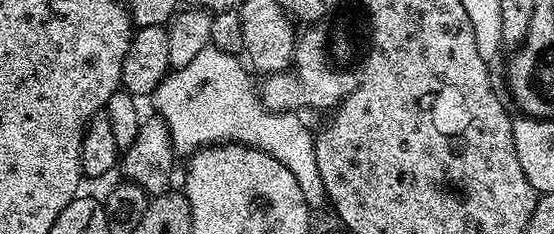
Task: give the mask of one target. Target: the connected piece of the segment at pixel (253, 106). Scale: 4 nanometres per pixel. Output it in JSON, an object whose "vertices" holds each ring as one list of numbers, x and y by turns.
{"vertices":[[213,47,198,52,185,67,168,72,165,80,158,85,153,94,154,112,163,118,169,127,169,135,173,139,176,154,190,155,208,145,234,143,248,145,254,149,265,151,265,155,273,155,281,167,289,167,293,179,297,179,297,187,301,187,301,195,305,195,308,206,318,211,322,205,328,204,325,183,321,183,321,170,317,168,317,151,315,150,315,133,302,121,298,112,275,112,263,104,260,90,257,88,248,66,234,53,217,51]]}

